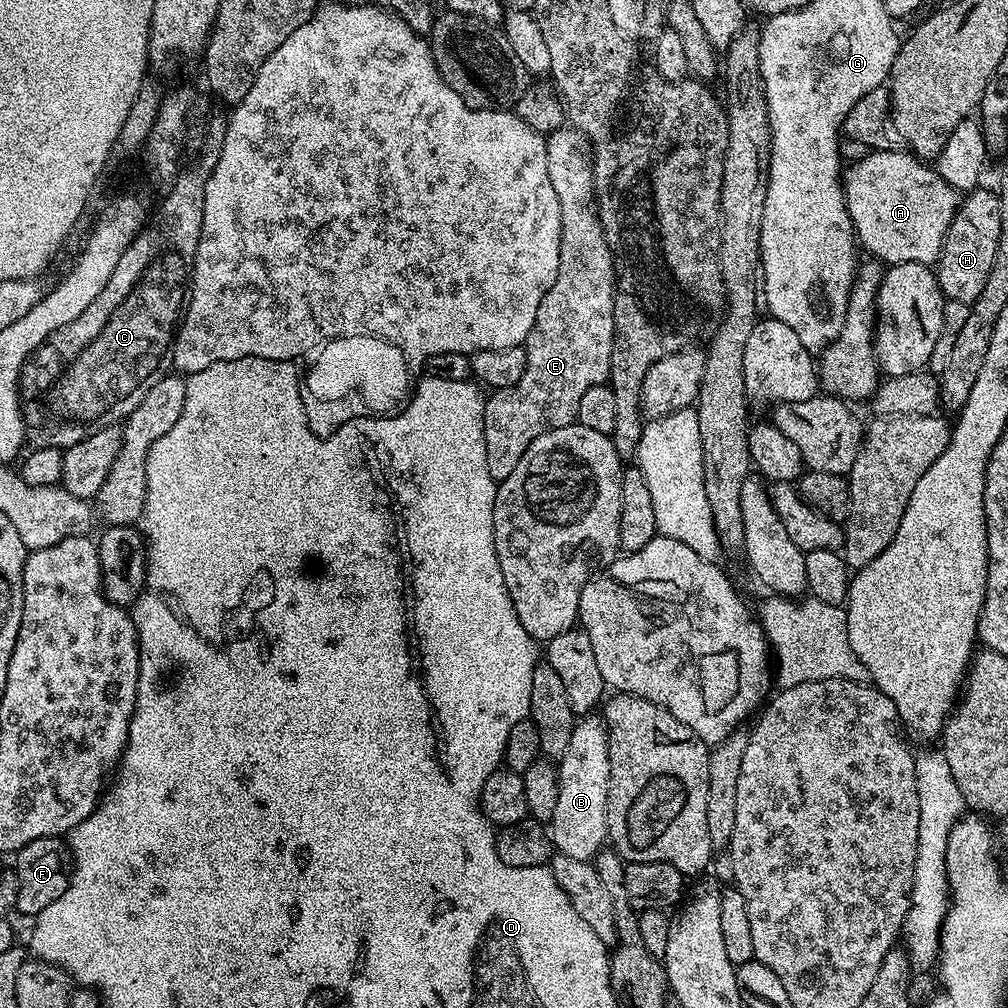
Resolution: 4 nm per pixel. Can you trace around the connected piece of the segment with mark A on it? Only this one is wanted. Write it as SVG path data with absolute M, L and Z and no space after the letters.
M903 151L872 152L869 156L862 157L849 172L847 169L842 176L844 200L848 203L848 213L857 241L863 249L865 247L874 255L871 257L888 266L906 262L932 266L940 258L948 227L956 216L962 196L954 186L947 184L937 174L931 163L925 162L911 151Z

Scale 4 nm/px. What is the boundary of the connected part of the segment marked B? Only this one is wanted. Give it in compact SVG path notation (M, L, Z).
M599 715L577 719L570 746L559 757L558 807L550 821L552 847L561 856L595 861L608 840L608 787L610 786L610 750L608 729Z

